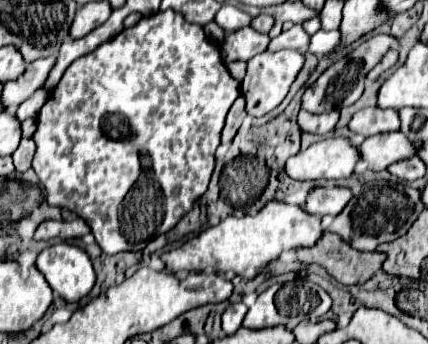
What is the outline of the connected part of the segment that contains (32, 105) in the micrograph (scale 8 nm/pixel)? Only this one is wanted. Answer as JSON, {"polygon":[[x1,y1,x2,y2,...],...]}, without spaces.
{"polygon":[[37,89,27,101,23,101,17,109,17,119,23,121,27,117,37,117,39,109,43,107,43,103,47,101,47,91,45,89]]}

